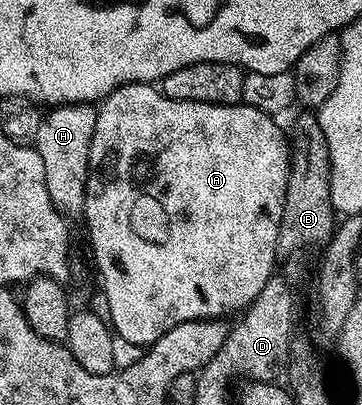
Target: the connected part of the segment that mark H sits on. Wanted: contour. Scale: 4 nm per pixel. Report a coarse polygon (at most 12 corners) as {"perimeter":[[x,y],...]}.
{"perimeter":[[96,104],[50,108],[35,148],[47,195],[85,212]]}

